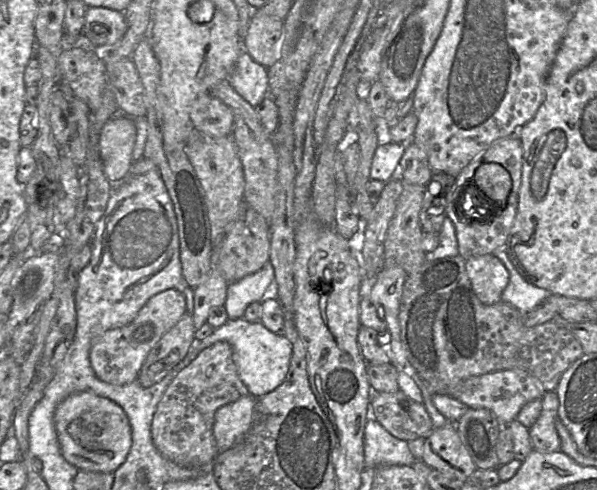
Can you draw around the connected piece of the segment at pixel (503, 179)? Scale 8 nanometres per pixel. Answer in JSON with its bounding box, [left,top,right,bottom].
[473,163,512,203]

